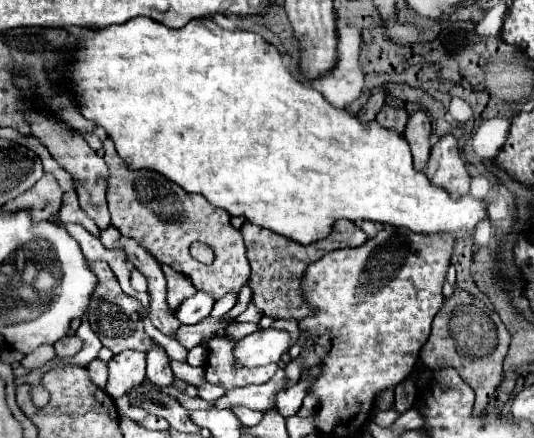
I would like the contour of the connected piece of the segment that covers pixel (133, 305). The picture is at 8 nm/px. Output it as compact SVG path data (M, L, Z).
M92 261L92 263L88 263L88 267L98 277L98 285L96 285L96 289L94 289L92 297L90 297L90 307L88 307L88 311L90 311L88 323L90 323L92 331L96 333L96 337L112 353L122 353L126 349L146 351L146 347L150 347L150 337L144 333L144 327L142 327L144 307L140 305L140 301L136 301L134 297L126 295L120 289L120 283L118 283L116 275L112 273L112 269L108 267L108 263Z

